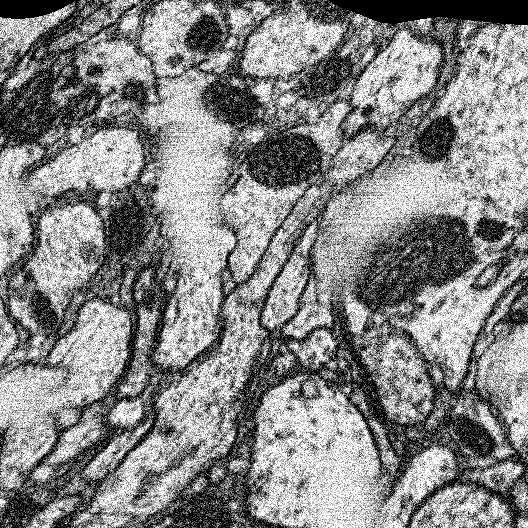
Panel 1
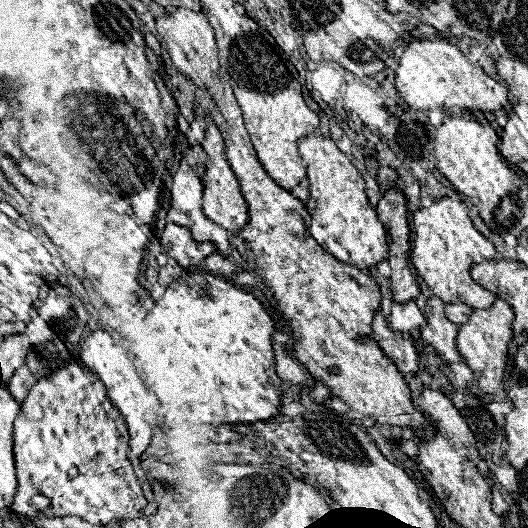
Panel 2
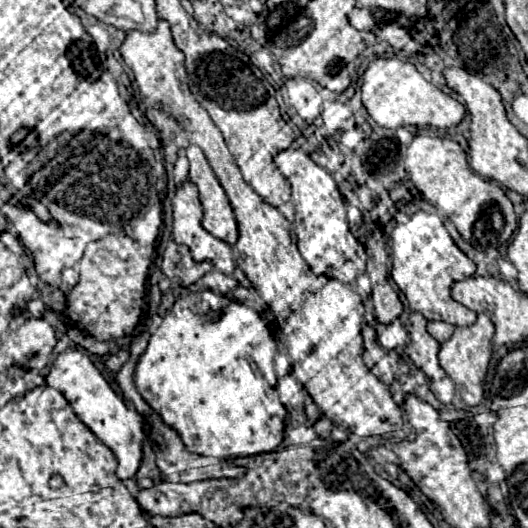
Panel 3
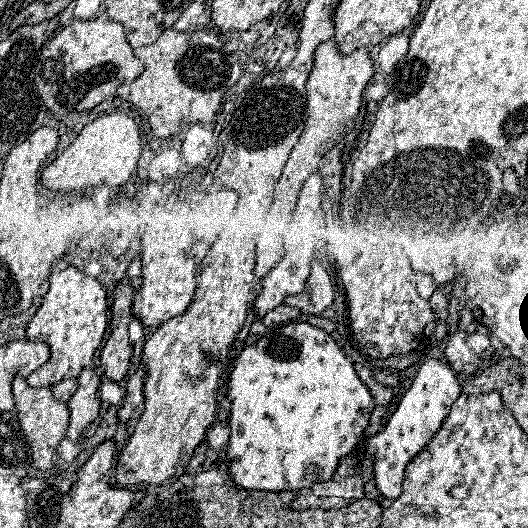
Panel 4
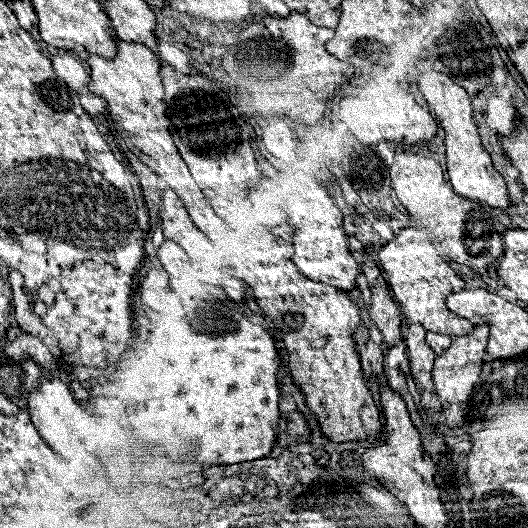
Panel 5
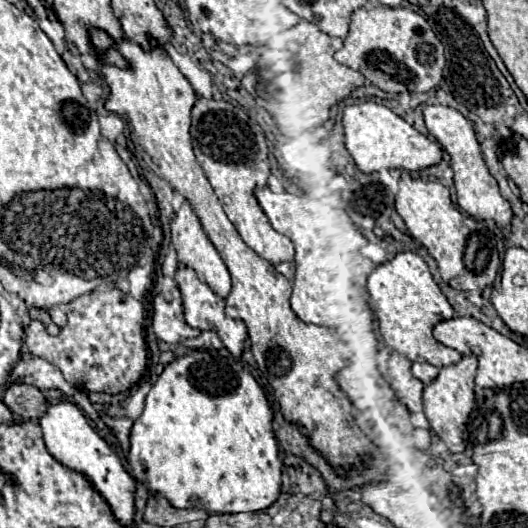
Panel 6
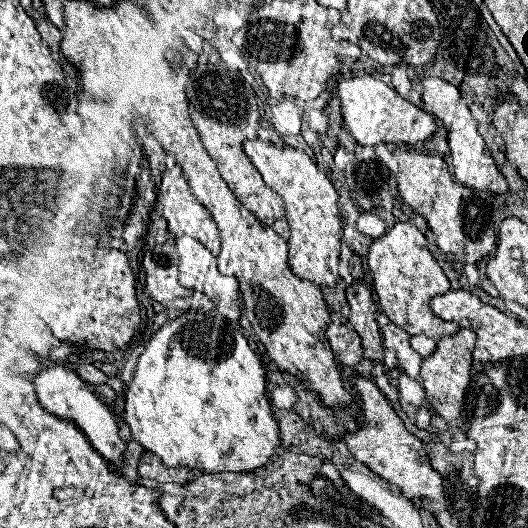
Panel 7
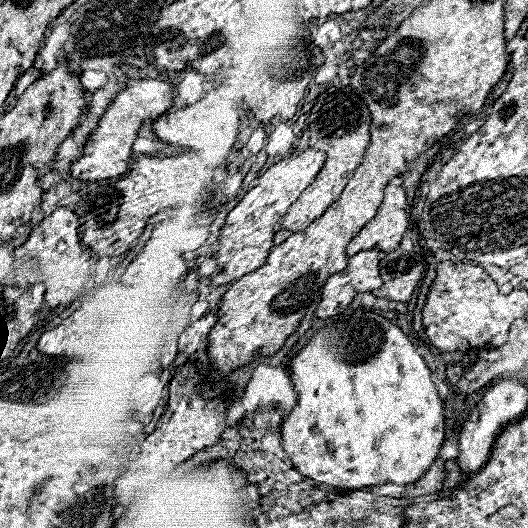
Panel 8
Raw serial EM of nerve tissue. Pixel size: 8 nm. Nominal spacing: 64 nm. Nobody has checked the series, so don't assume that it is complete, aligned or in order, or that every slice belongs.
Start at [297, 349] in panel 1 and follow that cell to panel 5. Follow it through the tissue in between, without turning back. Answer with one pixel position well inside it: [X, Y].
[156, 294]

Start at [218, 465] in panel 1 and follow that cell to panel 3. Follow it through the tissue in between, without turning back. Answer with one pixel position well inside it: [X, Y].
[324, 426]

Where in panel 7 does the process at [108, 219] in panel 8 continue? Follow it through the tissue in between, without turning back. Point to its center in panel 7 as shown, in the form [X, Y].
[463, 225]

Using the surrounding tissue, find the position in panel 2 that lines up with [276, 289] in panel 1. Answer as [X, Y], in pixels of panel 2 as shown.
[237, 193]

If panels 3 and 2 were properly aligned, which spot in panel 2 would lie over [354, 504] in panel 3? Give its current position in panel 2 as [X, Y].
[351, 479]

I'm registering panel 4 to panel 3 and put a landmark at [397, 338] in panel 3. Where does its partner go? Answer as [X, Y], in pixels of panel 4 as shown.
[107, 392]

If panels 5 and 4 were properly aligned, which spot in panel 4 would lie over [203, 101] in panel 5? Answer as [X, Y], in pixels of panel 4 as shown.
[268, 99]

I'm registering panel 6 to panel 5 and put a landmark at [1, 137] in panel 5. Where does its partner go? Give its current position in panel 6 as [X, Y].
[19, 162]

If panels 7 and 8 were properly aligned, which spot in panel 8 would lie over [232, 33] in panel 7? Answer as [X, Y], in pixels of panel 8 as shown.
[321, 50]

